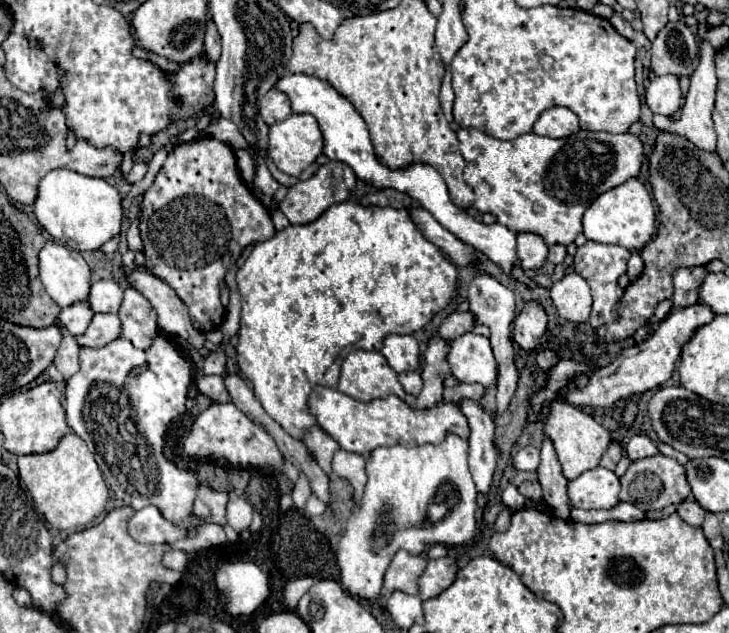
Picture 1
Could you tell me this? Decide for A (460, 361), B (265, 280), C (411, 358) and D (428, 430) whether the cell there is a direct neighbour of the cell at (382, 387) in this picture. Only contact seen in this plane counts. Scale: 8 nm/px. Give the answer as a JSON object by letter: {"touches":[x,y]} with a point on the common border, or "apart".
{"A":"apart","B":{"touches":[346,357]},"C":{"touches":[388,362]},"D":{"touches":[369,401]}}

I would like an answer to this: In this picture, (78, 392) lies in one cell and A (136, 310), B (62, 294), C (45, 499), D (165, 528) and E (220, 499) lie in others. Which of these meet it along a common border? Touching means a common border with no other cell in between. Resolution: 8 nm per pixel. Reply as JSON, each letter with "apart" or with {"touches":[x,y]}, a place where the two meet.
{"A":{"touches":[137,347]},"B":"apart","C":{"touches":[94,459]},"D":{"touches":[163,517]},"E":{"touches":[194,499]}}

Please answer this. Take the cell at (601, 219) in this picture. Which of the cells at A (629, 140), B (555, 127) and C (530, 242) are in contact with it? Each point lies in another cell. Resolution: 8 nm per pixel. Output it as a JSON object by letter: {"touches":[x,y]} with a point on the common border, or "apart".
{"A":{"touches":[599,195]},"B":"apart","C":"apart"}

